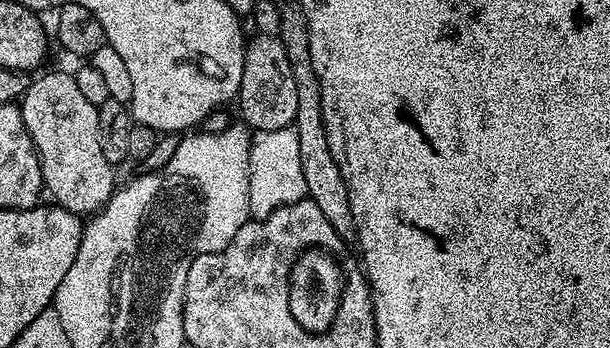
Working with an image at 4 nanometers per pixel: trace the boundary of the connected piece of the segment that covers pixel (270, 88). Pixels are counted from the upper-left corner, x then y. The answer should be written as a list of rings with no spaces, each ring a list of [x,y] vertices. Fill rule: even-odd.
[[[278,35],[254,36],[255,40],[246,44],[243,56],[245,65],[241,73],[241,85],[237,96],[242,122],[252,132],[285,129],[292,126],[297,117],[297,85],[293,82],[293,69],[281,45]]]

